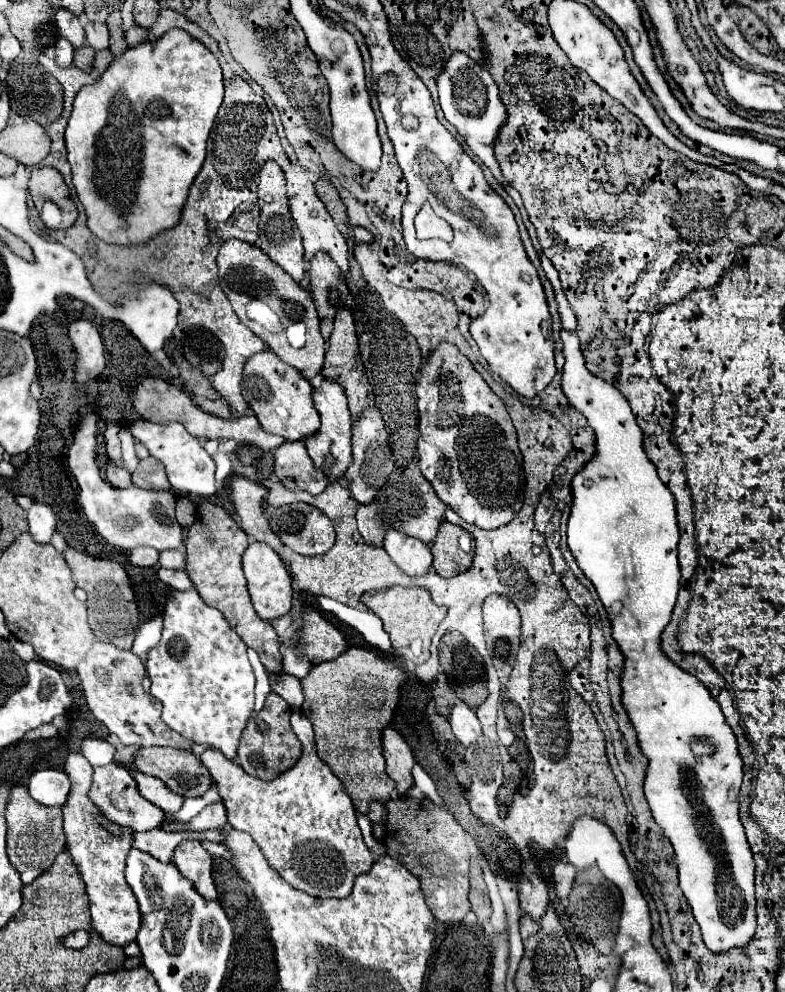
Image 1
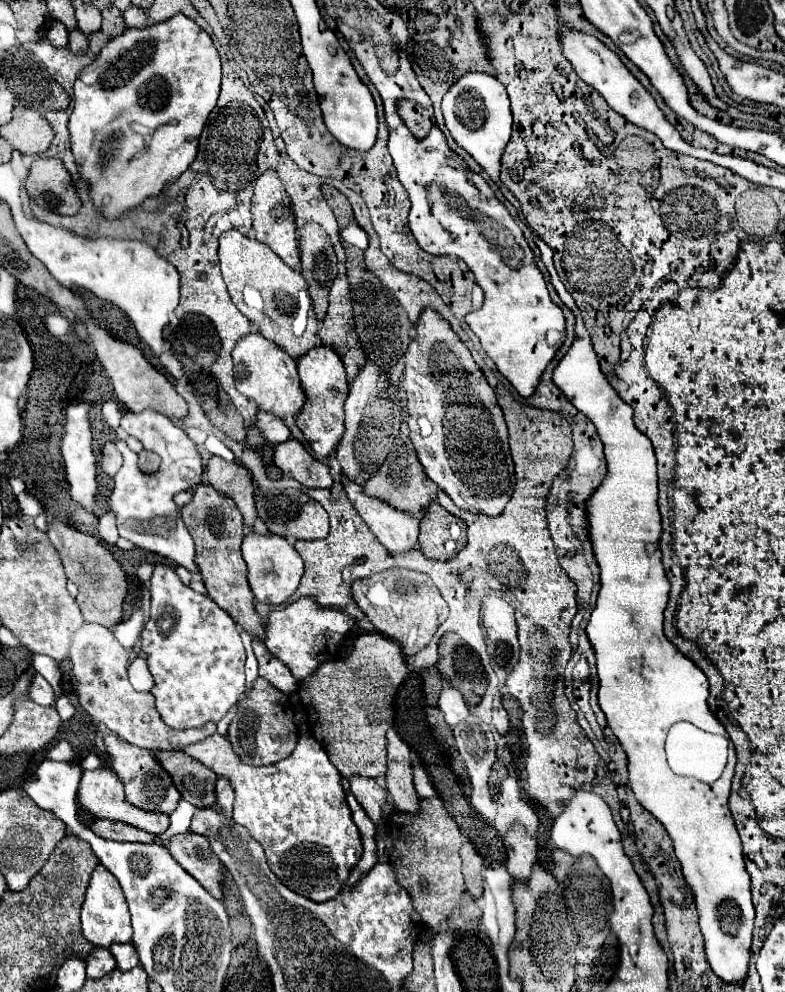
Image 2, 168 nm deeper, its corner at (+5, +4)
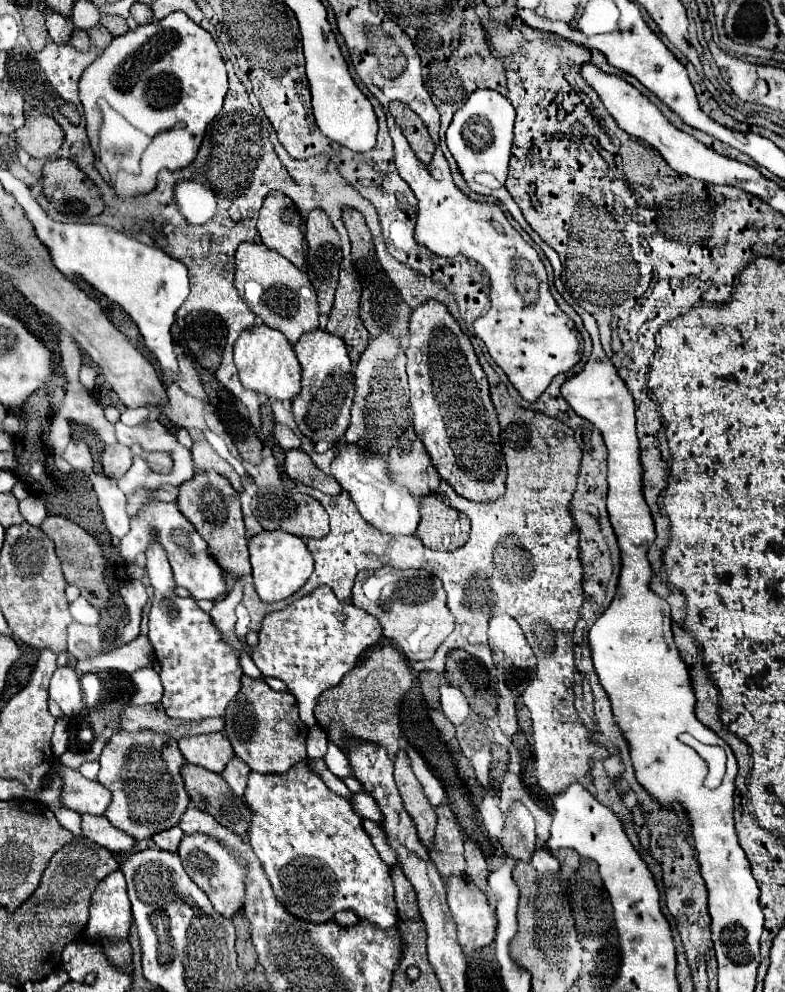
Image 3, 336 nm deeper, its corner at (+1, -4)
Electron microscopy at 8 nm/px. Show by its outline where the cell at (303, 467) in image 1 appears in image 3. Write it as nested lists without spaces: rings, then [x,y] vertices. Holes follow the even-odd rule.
[[[294,449],[292,459],[286,459],[284,467],[286,467],[288,477],[294,479],[294,481],[300,481],[300,483],[304,483],[308,487],[314,487],[314,489],[318,489],[322,493],[328,493],[328,495],[340,495],[342,493],[340,483],[334,477],[320,471],[314,465],[314,461],[302,449]]]

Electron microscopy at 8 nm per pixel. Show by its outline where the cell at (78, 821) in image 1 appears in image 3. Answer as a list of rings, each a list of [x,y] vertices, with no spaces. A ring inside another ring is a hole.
[[[112,873],[98,883],[92,895],[90,919],[86,925],[86,935],[90,941],[128,939],[132,923],[130,901],[126,895],[126,881],[122,873]]]

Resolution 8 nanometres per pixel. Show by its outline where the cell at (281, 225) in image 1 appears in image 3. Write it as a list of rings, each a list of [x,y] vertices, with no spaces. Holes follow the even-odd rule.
[[[272,191],[266,195],[258,215],[258,233],[268,249],[278,251],[296,267],[304,265],[302,217],[284,193]]]

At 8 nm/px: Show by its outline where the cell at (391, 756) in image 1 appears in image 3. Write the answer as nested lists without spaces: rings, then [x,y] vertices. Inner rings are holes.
[[[404,749],[398,751],[394,761],[394,781],[398,785],[400,797],[404,801],[406,811],[416,823],[418,835],[426,847],[434,847],[434,829],[436,829],[436,811],[428,803],[420,781],[414,777],[410,769],[410,759]]]

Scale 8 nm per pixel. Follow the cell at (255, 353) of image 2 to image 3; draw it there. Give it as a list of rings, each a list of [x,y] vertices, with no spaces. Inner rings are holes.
[[[254,325],[250,329],[244,329],[244,335],[240,335],[234,345],[234,363],[244,387],[252,391],[276,397],[280,401],[292,401],[300,391],[300,365],[296,353],[288,339],[284,339],[284,333],[268,325]]]

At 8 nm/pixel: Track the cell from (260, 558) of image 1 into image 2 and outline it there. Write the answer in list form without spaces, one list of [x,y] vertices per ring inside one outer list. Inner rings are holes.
[[[248,533],[242,543],[242,555],[248,565],[248,583],[254,597],[266,605],[282,605],[298,587],[304,573],[304,563],[292,543],[280,535]]]

